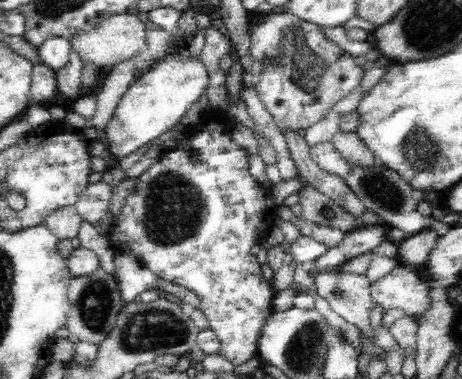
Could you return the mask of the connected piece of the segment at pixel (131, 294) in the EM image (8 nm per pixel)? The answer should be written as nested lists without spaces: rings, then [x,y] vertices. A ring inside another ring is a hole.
[[[117,251],[114,263],[121,298],[125,303],[131,303],[144,290],[159,288],[178,296],[181,302],[192,304],[199,309],[198,297],[195,294],[177,283],[166,282],[145,267],[135,255]]]

